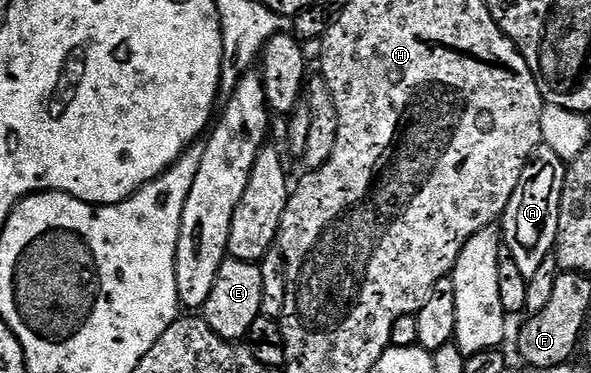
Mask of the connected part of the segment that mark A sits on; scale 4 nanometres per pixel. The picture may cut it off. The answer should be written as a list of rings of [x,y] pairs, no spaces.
[[[541,142],[534,148],[534,154],[526,162],[522,170],[522,178],[518,178],[518,186],[510,198],[502,217],[502,244],[503,247],[510,250],[510,258],[518,265],[518,270],[529,280],[534,278],[538,266],[546,262],[548,256],[556,251],[556,239],[558,238],[558,210],[562,202],[562,186],[564,185],[564,174],[566,171],[566,162],[554,154],[550,146]]]

